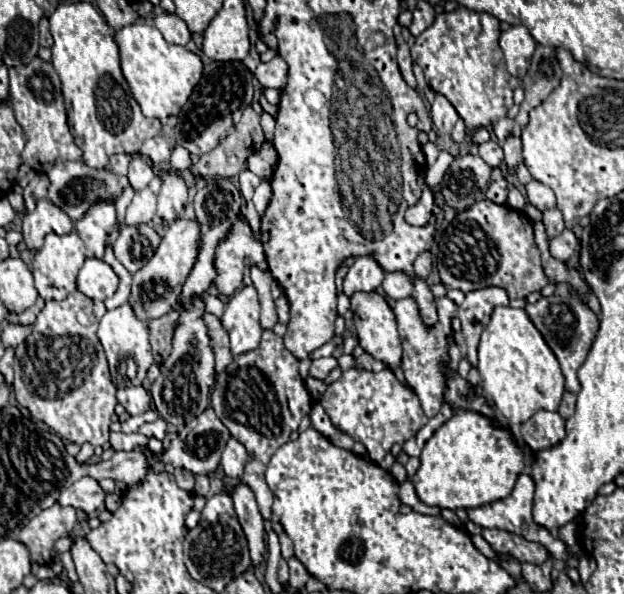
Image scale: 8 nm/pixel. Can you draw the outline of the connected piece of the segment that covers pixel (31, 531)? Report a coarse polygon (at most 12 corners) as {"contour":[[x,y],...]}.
{"contour":[[73,506],[51,508],[31,518],[17,540],[31,562],[53,564],[53,546],[73,532]]}

